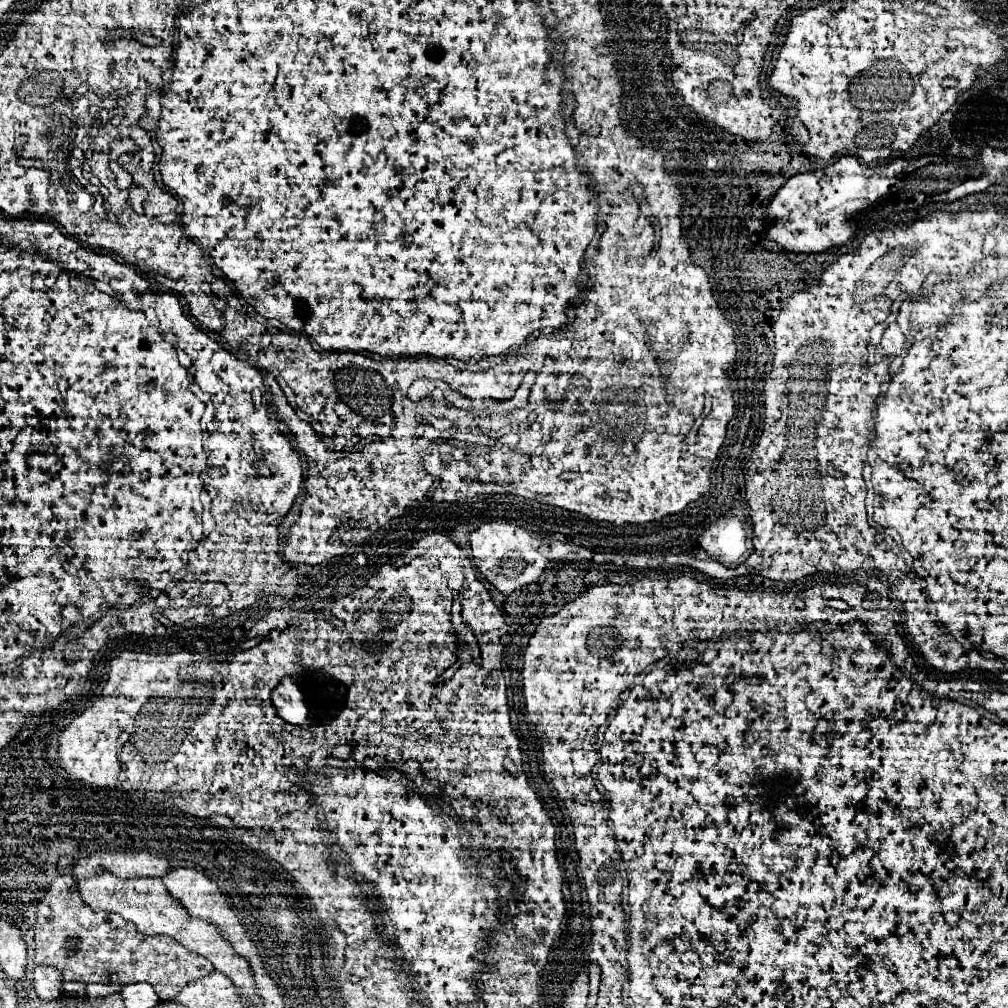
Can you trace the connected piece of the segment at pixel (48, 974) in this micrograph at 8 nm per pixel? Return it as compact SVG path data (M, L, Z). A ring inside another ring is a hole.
M36 968L34 970L34 990L42 1000L54 1000L60 992L60 972L56 968Z

